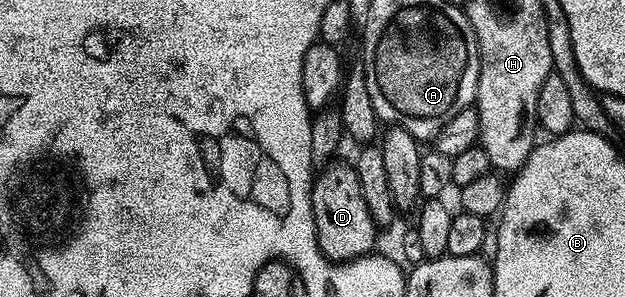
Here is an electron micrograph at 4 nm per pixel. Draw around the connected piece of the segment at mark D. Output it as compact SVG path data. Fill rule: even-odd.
M328 162L324 168L315 173L312 181L312 213L316 227L316 241L330 259L333 261L355 260L359 256L367 255L373 251L376 244L378 229L376 223L370 218L370 210L366 206L366 198L362 194L362 182L358 182L358 174L351 163L334 164Z

